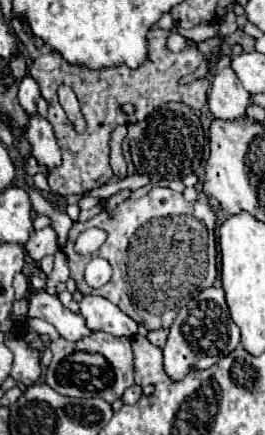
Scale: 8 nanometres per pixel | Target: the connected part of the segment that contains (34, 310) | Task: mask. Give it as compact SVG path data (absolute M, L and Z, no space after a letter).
M38 290L36 294L30 294L28 316L44 318L58 330L58 334L62 338L72 340L72 342L88 338L92 334L92 330L86 326L86 320L82 318L82 314L70 312L66 306L62 306L62 302L58 298L54 298L42 290Z

